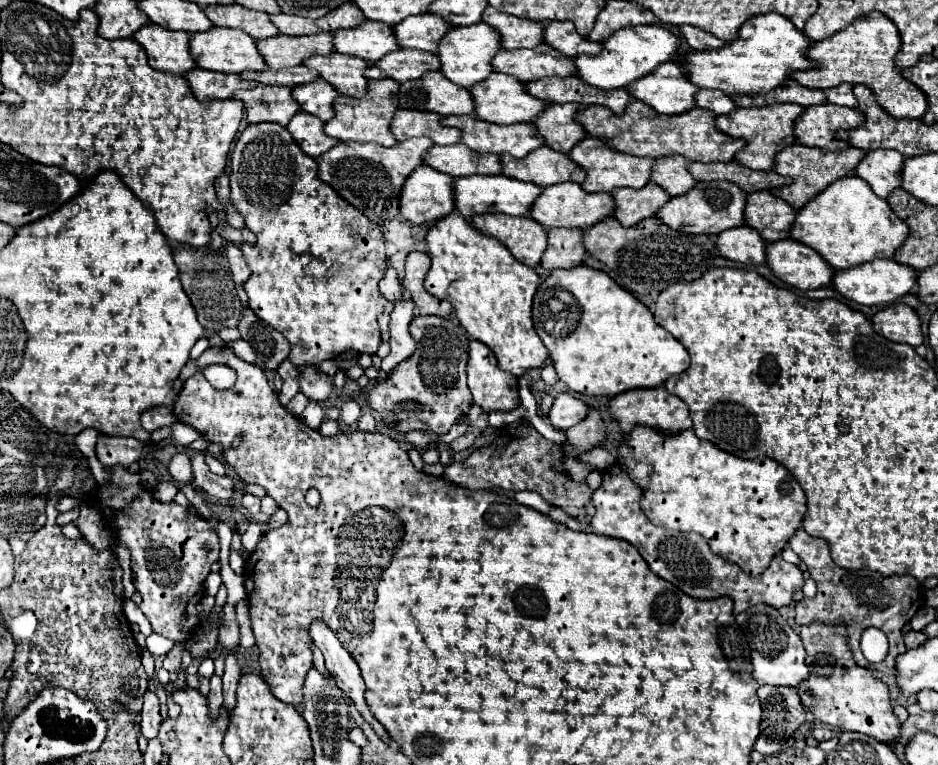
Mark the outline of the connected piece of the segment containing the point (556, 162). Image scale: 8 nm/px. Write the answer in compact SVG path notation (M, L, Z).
M540 147L528 153L524 159L516 159L512 155L502 155L502 173L520 181L530 181L540 187L576 181L584 183L586 173L580 165L576 165L566 153L554 151L552 147Z

